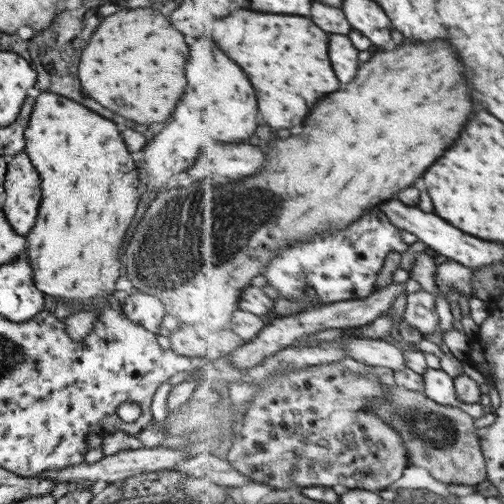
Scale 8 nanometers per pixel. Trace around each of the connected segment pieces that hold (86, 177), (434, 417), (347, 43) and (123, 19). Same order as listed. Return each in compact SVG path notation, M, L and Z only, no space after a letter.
M40 92L36 98L34 98L33 108L31 114L29 114L29 120L27 122L27 127L24 132L24 150L22 151L33 164L33 168L37 170L39 174L41 186L41 204L39 204L39 212L37 212L37 220L35 220L35 226L31 227L29 233L27 233L27 252L26 258L29 260L29 266L33 285L39 292L47 294L47 296L53 296L55 298L56 304L59 304L61 300L65 301L65 304L71 304L71 312L87 312L87 310L100 310L99 304L103 301L105 296L113 294L115 292L115 283L121 277L121 260L119 260L119 248L123 244L123 238L125 238L125 230L135 214L137 203L140 199L140 178L137 178L137 170L134 168L134 162L129 156L129 152L123 146L121 138L119 138L119 132L115 128L113 122L97 116L95 112L63 98L63 96L55 96L55 94L49 94L49 92Z
M393 374L383 378L383 388L387 388L387 395L383 395L383 399L375 399L375 403L369 409L373 413L378 413L379 417L385 418L387 424L391 424L391 428L395 428L405 438L410 465L426 468L431 472L431 476L445 484L476 486L483 480L488 480L486 456L482 452L481 438L473 416L461 407L435 402L424 392L412 391L397 384Z
M331 34L331 62L339 72L341 82L351 82L359 70L359 50L353 46L349 36Z
M151 8L121 10L103 18L81 52L77 76L83 92L103 108L139 122L165 122L185 90L183 64L189 56L183 36Z

